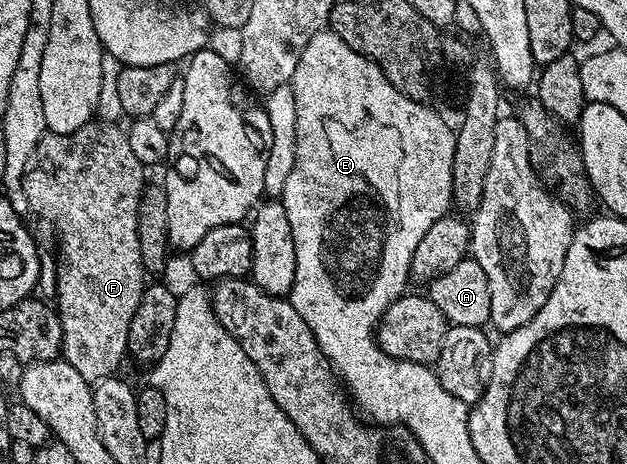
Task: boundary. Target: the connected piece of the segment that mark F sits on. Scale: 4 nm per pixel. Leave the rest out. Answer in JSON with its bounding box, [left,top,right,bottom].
[23,119,145,382]

